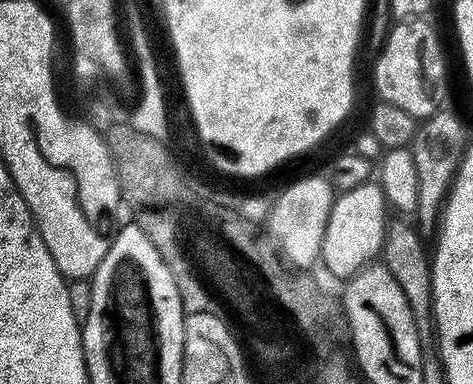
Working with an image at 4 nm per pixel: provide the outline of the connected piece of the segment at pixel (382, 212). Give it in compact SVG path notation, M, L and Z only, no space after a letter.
M368 182L355 189L344 191L331 206L331 217L323 235L322 267L327 267L335 276L350 278L360 268L372 263L382 253L389 227L389 205L378 182Z

